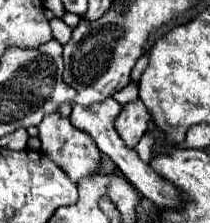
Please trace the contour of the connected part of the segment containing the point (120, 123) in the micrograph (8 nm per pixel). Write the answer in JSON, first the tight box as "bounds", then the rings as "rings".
{"bounds":[115,101,149,149],"rings":[[[143,101],[123,105],[123,111],[115,119],[115,129],[127,147],[135,149],[135,145],[141,141],[147,131],[149,117],[149,109],[143,105]]]}

